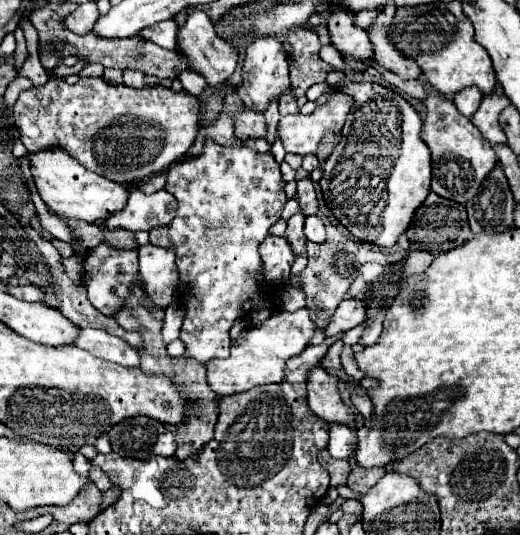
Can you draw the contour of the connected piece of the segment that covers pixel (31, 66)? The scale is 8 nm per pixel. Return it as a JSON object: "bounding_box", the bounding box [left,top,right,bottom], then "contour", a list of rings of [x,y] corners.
{"bounding_box":[19,16,47,85],"contour":[[[28,16],[21,19],[21,27],[25,31],[25,37],[27,37],[27,45],[29,45],[29,57],[23,65],[23,69],[19,71],[19,75],[27,77],[33,81],[33,85],[43,85],[47,81],[47,73],[45,69],[41,67],[41,61],[39,61],[39,39],[37,39],[37,29],[29,23]]]}

